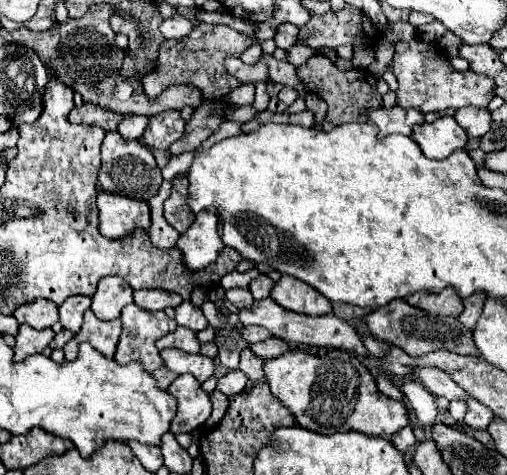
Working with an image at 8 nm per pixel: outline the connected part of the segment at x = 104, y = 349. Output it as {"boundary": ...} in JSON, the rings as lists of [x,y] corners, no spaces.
{"boundary":[[[87,310],[85,316],[83,316],[81,330],[63,348],[65,350],[65,360],[75,360],[75,354],[77,354],[81,342],[89,342],[103,356],[113,358],[113,354],[117,350],[119,334],[121,334],[121,320],[119,318],[111,320],[111,322],[103,322],[103,320],[97,320],[91,310]]]}

